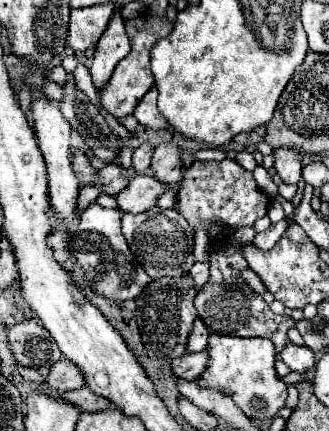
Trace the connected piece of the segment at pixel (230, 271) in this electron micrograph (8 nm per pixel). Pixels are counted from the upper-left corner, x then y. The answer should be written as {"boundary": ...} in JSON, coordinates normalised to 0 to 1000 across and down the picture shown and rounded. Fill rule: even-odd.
{"boundary":[[[650,568],[638,596],[638,647],[608,671],[590,698],[602,735],[620,745],[632,768],[717,782],[809,782],[839,800],[839,814],[851,819],[875,796],[869,768],[894,759],[900,745],[875,731],[827,726],[815,703],[778,675],[766,675],[766,666],[748,661],[748,652],[736,652],[729,633],[754,624],[754,615],[729,578],[717,578],[711,568]]]}

